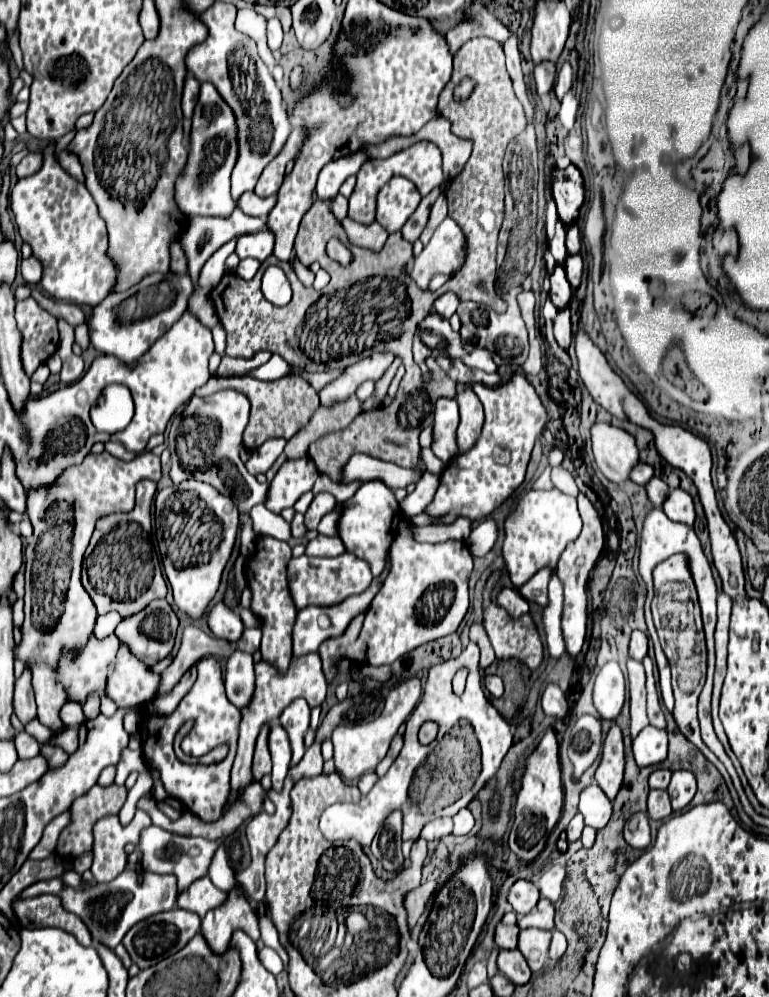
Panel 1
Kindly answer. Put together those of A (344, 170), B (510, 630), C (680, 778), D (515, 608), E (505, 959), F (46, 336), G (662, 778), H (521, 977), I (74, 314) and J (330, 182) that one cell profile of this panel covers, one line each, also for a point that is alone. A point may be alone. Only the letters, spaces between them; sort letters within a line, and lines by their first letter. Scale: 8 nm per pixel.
A J
B
C
D
E H
F
G
I

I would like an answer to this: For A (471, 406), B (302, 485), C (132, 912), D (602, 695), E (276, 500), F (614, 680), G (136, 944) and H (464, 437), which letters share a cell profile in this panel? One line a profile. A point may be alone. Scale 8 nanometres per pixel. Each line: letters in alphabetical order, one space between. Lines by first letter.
A H
B E
C
D F
G

